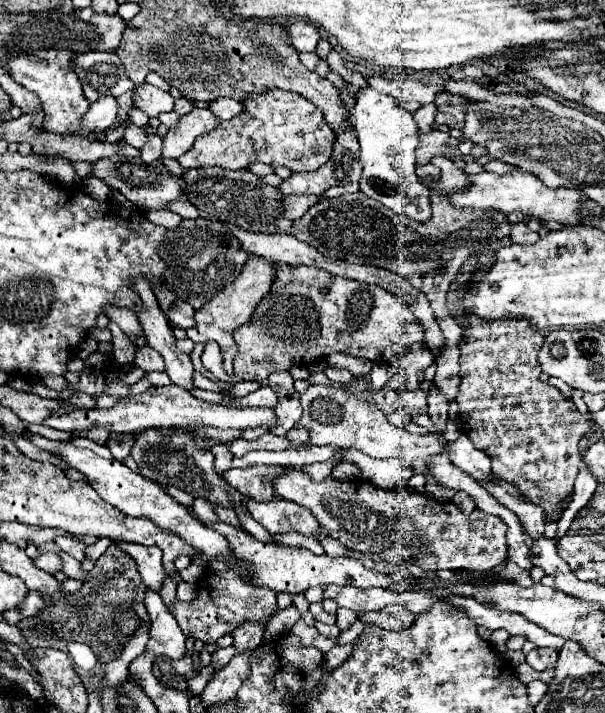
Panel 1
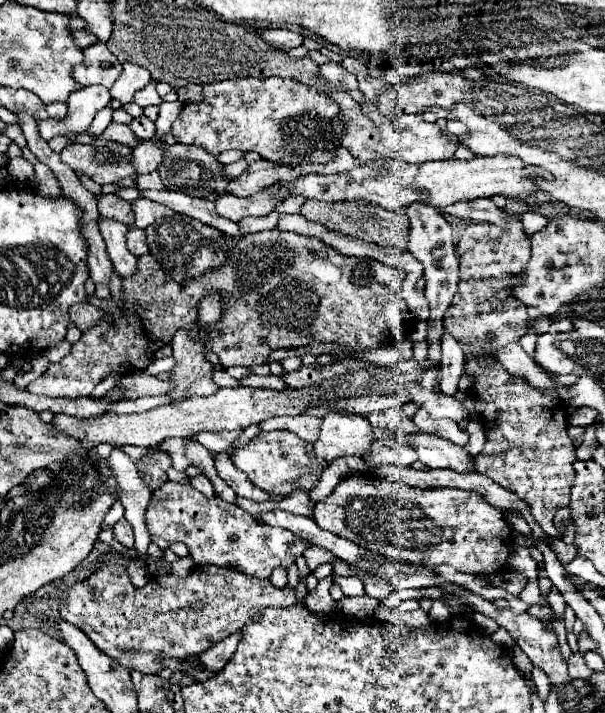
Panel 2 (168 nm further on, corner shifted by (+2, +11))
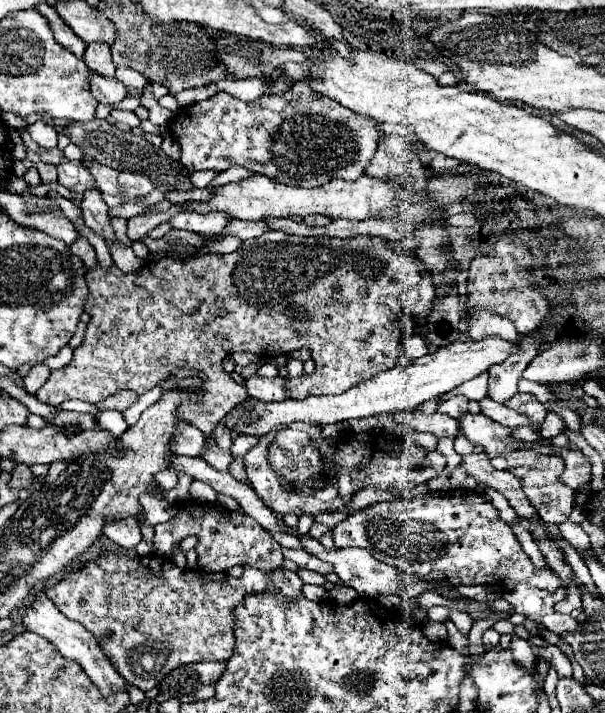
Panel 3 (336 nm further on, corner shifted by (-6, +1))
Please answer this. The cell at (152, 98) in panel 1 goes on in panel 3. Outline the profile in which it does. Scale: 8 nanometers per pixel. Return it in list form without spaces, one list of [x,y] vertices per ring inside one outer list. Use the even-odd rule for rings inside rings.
[[[116,68],[116,78],[125,86],[144,89],[147,84],[147,79],[144,74],[130,70],[130,68]]]

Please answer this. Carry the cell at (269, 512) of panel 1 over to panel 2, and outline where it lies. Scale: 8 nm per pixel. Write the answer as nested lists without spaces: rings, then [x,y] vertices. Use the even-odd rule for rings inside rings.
[[[220,452],[214,456],[214,466],[218,470],[218,476],[242,498],[248,498],[252,502],[266,502],[270,500],[268,492],[262,492],[260,488],[256,488],[254,484],[250,484],[250,480],[230,462],[230,456],[226,452]]]

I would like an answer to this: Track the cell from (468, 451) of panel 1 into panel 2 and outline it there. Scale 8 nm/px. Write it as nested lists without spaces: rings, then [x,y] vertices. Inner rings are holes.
[[[418,410],[412,420],[414,420],[414,424],[416,424],[422,432],[442,436],[442,438],[458,444],[458,446],[466,446],[466,444],[468,444],[468,432],[462,430],[462,428],[460,428],[454,420],[450,420],[450,418],[430,420],[424,410]]]

